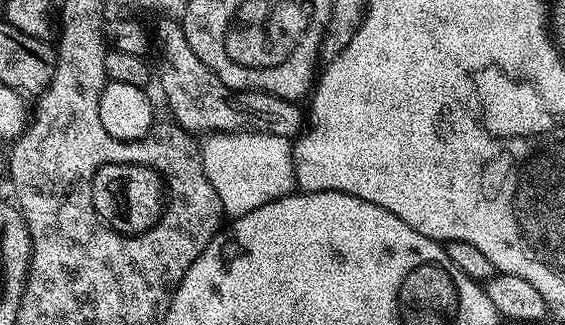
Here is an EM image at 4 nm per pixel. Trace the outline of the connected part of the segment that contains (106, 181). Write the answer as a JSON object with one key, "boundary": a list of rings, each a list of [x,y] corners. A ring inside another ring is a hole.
{"boundary":[[[135,163],[103,165],[90,186],[92,210],[100,221],[120,234],[138,235],[159,220],[165,208],[165,186],[156,171]]]}

